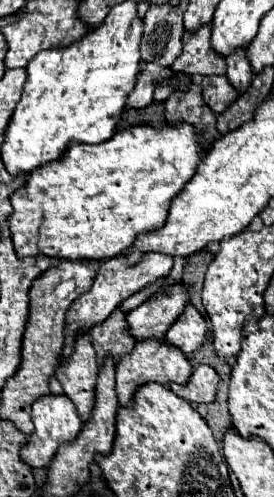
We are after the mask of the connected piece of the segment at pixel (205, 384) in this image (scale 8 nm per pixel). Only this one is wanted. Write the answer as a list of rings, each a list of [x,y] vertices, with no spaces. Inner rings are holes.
[[[199,364],[193,368],[193,374],[185,384],[173,382],[169,384],[169,388],[187,402],[213,402],[217,384],[219,384],[217,372],[207,364]]]

